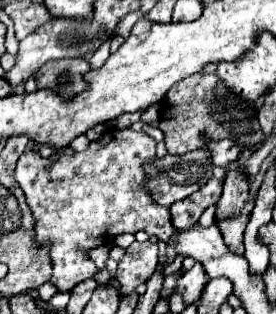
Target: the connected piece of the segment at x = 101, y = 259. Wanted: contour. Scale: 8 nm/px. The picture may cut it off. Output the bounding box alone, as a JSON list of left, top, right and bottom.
[90,245,110,269]

